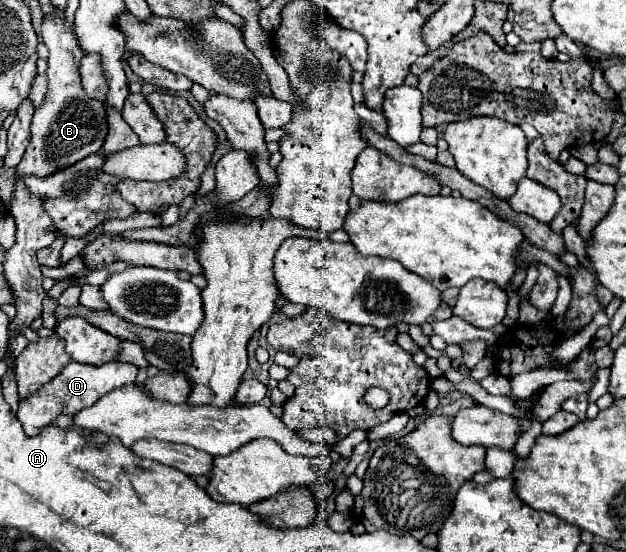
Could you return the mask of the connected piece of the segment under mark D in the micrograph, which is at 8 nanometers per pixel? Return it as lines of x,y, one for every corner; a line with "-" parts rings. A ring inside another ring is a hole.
69,363
67,367
61,369
57,377
51,379
51,383
45,383
37,393
33,393
27,399
19,399
19,409
17,409
17,419
21,421
23,429
27,435
37,435
45,425
51,425
57,415
67,413
67,415
77,415
81,409
97,403
103,395
109,391
135,383
139,369
129,365
129,363
105,363
101,367
89,367
83,363

